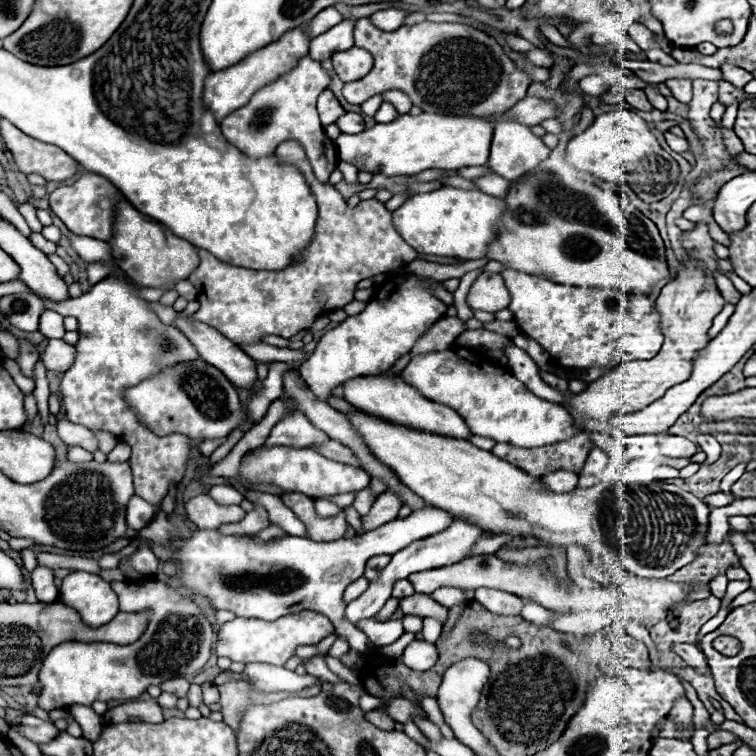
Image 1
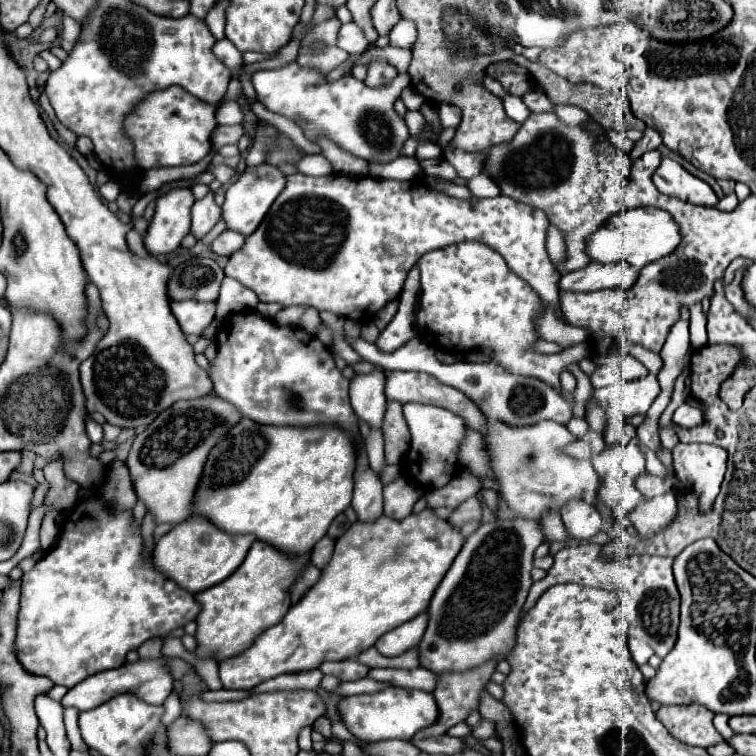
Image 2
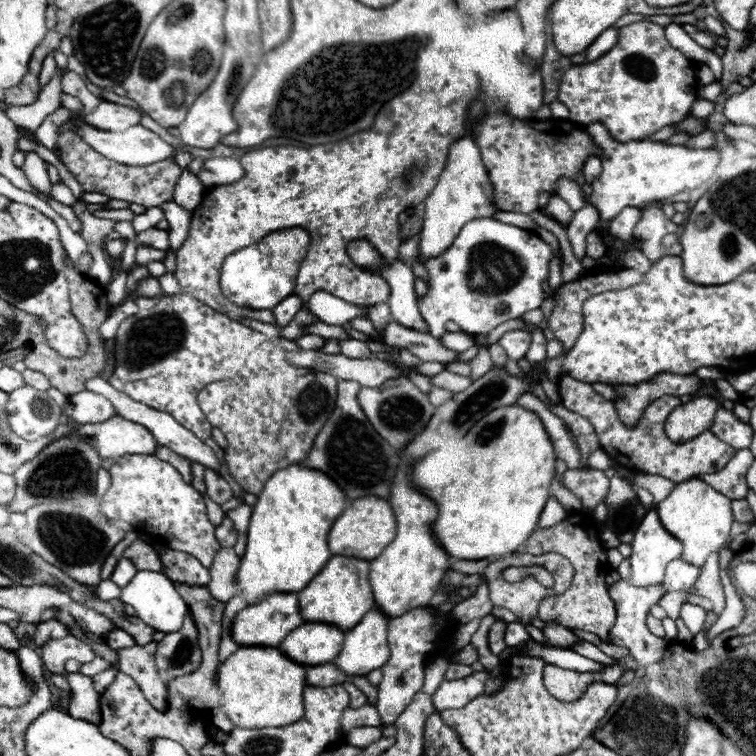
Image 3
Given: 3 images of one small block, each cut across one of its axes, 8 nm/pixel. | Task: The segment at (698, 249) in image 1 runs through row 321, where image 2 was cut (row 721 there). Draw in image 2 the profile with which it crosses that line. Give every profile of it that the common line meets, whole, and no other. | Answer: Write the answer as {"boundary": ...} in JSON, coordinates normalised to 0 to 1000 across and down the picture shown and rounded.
{"boundary":[[[926,931],[910,934],[873,934],[868,947],[884,963],[884,968],[913,987],[937,989],[958,981],[958,976],[944,963],[944,942]]]}

